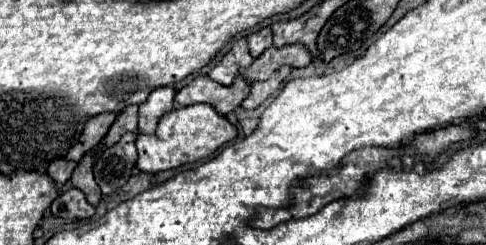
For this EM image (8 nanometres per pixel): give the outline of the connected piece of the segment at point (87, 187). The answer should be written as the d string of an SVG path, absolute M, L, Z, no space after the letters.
M91 154L83 156L83 160L79 162L79 166L75 168L75 172L71 176L71 184L87 196L89 204L97 206L101 200L101 192L99 192L99 186L95 184L95 178L93 178L93 164L95 164L95 160Z

